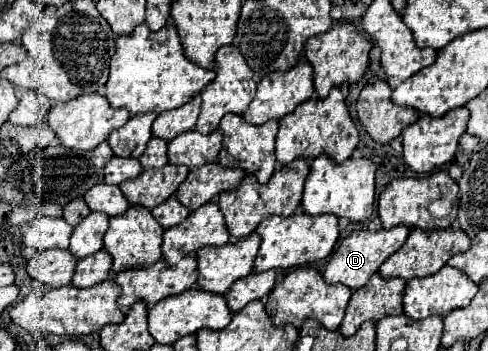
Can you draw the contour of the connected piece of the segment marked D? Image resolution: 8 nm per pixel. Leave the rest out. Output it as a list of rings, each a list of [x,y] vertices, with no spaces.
[[[397,225],[393,229],[381,229],[377,233],[371,233],[371,231],[353,231],[349,237],[345,237],[341,241],[341,245],[335,249],[335,253],[331,255],[325,271],[323,271],[323,279],[325,283],[329,285],[335,285],[335,283],[341,283],[341,285],[347,285],[351,291],[357,291],[361,287],[365,287],[365,283],[369,281],[369,277],[373,273],[377,273],[379,265],[391,257],[395,251],[399,251],[405,243],[409,235],[409,229],[403,227],[403,225]]]

